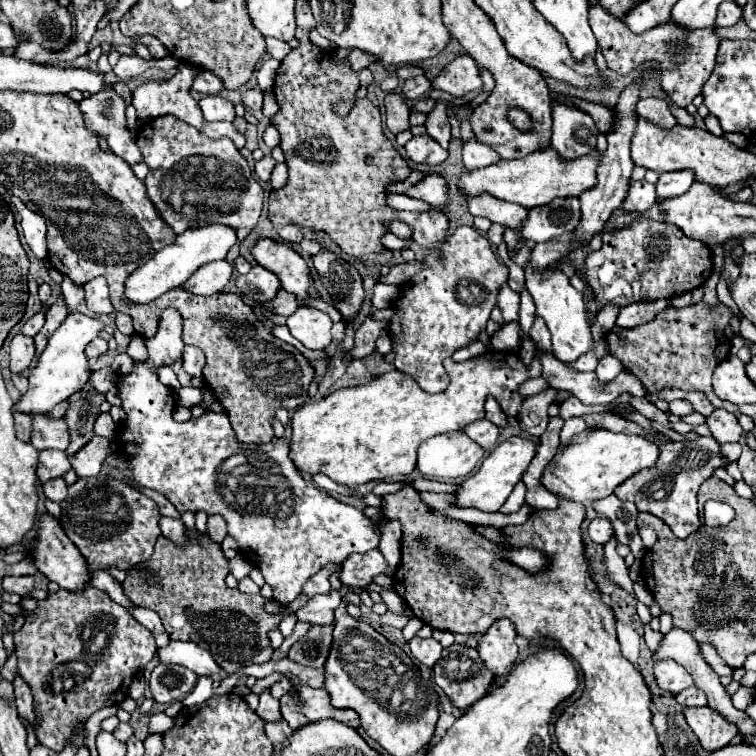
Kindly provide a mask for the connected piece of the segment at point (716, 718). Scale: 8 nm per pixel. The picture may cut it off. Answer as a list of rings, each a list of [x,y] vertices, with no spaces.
[[[696,707],[696,709],[684,709],[686,721],[700,739],[700,745],[706,751],[718,751],[726,745],[730,745],[732,737],[736,735],[736,727],[726,723],[726,719],[712,711],[710,707]]]

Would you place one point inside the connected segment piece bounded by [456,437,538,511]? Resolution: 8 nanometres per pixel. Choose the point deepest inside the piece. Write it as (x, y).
(489, 487)

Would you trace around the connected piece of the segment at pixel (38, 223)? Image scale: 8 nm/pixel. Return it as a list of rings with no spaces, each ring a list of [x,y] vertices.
[[[6,189],[6,193],[10,195],[12,209],[22,219],[22,233],[24,233],[24,239],[30,245],[32,253],[38,259],[46,259],[48,257],[48,251],[46,251],[46,221],[44,221],[44,217],[42,215],[36,215],[28,207],[24,207],[24,203],[18,197],[14,197],[8,189]]]

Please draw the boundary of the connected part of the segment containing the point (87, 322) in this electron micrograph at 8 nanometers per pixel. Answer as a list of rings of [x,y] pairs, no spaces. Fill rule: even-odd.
[[[64,277],[62,281],[62,295],[64,295],[64,301],[70,309],[70,315],[66,317],[66,321],[56,329],[56,333],[50,337],[46,349],[42,351],[40,359],[36,361],[36,365],[30,369],[30,375],[28,375],[28,381],[30,381],[30,387],[28,391],[20,397],[20,401],[14,405],[16,411],[20,413],[32,413],[32,415],[38,415],[38,413],[48,413],[52,411],[54,405],[66,401],[72,393],[76,393],[78,389],[82,389],[82,385],[88,381],[88,361],[84,357],[84,347],[104,329],[104,323],[98,321],[98,319],[92,319],[92,317],[86,317],[78,311],[78,305],[82,301],[82,287],[78,285],[72,285],[69,277]]]

